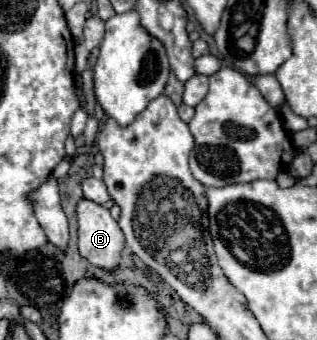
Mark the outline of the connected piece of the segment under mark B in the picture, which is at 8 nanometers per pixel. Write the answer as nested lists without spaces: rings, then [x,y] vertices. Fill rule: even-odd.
[[[81,198],[75,212],[79,226],[79,254],[103,270],[119,266],[119,252],[125,248],[125,236],[109,210]]]

